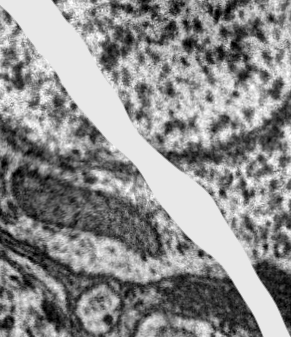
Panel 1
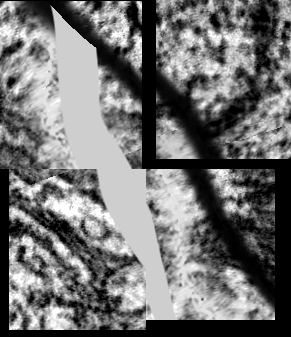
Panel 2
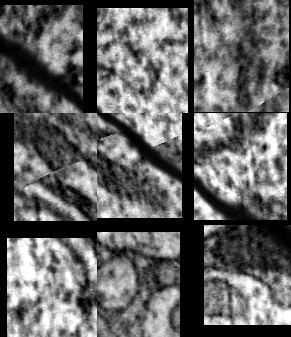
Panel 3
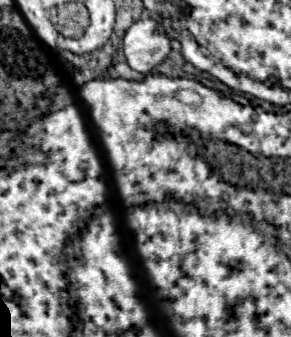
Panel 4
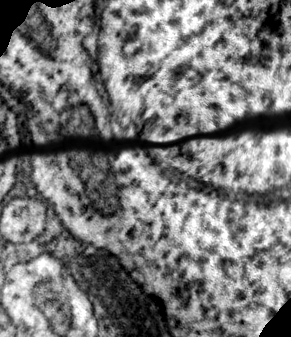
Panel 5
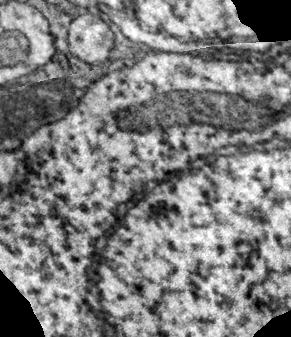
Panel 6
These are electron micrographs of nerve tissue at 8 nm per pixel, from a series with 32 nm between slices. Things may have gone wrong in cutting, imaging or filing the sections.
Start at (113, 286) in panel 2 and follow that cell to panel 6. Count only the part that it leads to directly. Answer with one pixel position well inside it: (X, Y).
(90, 39)

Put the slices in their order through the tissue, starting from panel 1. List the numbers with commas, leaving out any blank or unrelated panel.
1, 5, 6, 3, 2, 4

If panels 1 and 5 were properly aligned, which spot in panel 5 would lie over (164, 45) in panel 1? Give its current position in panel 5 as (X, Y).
(228, 107)

